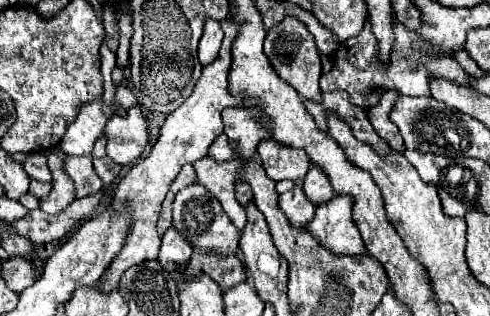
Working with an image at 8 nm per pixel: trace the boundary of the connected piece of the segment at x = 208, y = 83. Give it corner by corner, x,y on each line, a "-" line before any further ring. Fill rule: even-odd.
226,19
221,24
224,32
221,49
218,57
206,65
202,69
202,77
198,79
192,95
174,111
166,117
164,125
160,127
160,137
154,143
150,155
146,155
142,161
138,161
124,179
120,179
118,189
114,191
114,209
132,209
132,229
130,235
122,247
122,251
112,259
108,271
102,277
102,289
114,289
122,277
122,273
132,267
132,265
140,265
142,261
148,259
156,259
158,257
158,249
160,249
160,237
156,233
156,221
158,221
158,213
160,213
160,205
166,197
166,191
170,187
170,183
174,181
174,177
180,173
184,163
194,163
196,159
202,159
204,155
208,155
208,149
212,145
212,141
222,133
224,125
222,125
222,109
226,107
246,107
246,105
254,105
256,99
242,99
242,97
234,97
228,91
228,73
230,73
230,65
232,65
232,43
238,37
238,31
242,27
242,23
236,23
232,19

